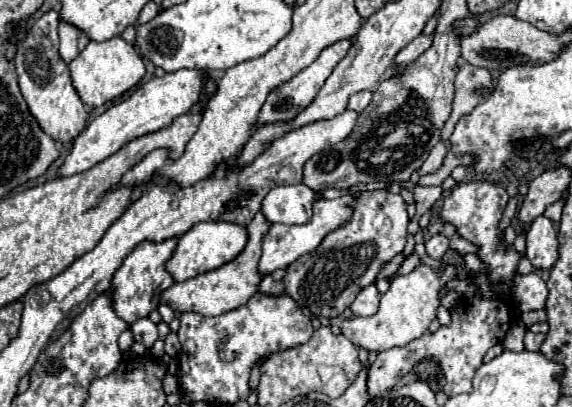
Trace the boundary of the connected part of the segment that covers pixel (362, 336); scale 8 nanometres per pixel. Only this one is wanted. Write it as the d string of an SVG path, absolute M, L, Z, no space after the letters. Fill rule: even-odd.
M418 265L412 273L400 275L392 281L390 289L382 295L380 309L372 317L338 317L334 323L342 329L342 335L346 335L354 345L364 347L368 353L376 351L382 353L392 347L402 347L420 335L428 331L430 321L436 317L436 309L440 305L440 289L446 281L456 277L454 267L442 267L440 275L436 275L428 265Z

